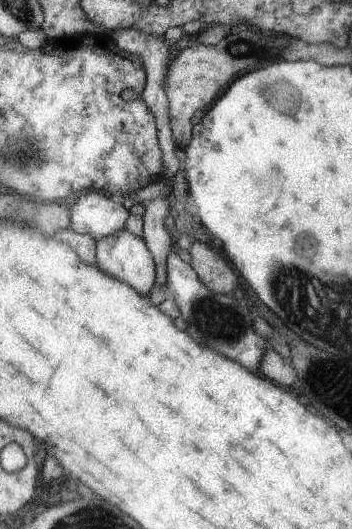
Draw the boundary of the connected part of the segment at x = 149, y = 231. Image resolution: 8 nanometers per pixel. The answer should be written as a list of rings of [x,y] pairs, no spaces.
[[[167,196],[154,198],[145,202],[146,212],[144,212],[144,230],[142,230],[143,240],[147,248],[151,250],[152,257],[156,262],[156,283],[167,286],[167,257],[171,252],[171,235],[164,224],[165,218],[170,215],[170,204]]]

